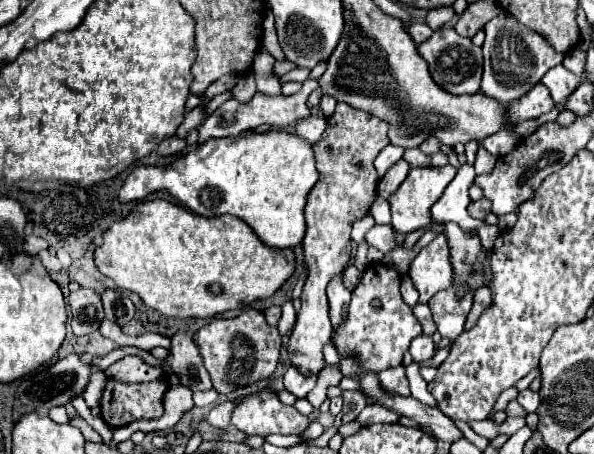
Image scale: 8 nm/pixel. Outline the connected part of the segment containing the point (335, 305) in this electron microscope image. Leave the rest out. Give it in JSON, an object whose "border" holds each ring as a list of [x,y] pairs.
{"border":[[[342,273],[334,275],[332,281],[328,283],[328,301],[330,301],[332,325],[336,325],[336,323],[340,323],[340,319],[344,319],[344,307],[348,307],[348,299],[350,299],[350,291],[342,283]]]}

